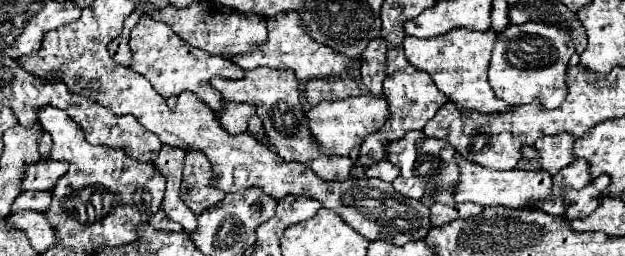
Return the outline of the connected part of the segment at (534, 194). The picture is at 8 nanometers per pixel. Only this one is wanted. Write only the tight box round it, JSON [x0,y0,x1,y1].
[454,154,552,208]

